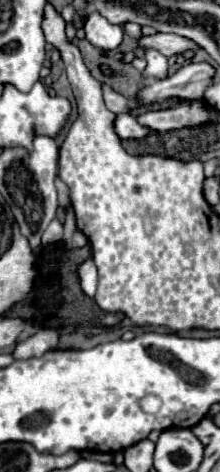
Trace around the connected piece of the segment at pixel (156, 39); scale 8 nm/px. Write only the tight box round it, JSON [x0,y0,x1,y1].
[139,33,197,57]

